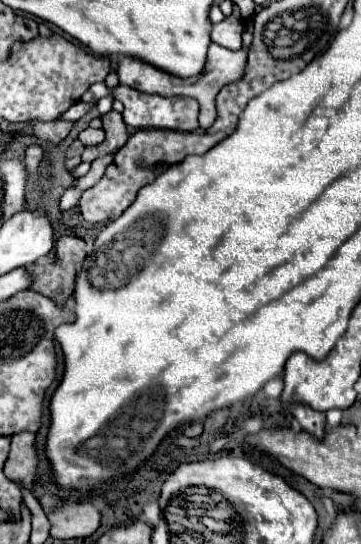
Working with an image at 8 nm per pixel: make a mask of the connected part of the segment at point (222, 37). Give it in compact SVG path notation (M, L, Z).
M226 16L222 22L214 24L212 40L224 48L238 50L242 46L242 32L244 32L244 22L240 18Z

